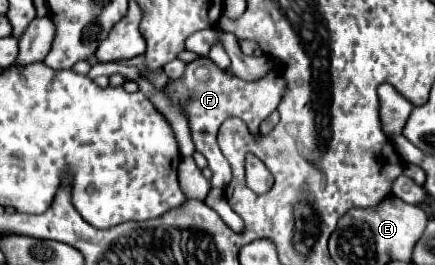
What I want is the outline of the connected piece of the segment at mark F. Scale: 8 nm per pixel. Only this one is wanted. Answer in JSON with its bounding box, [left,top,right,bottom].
[171,58,285,188]

